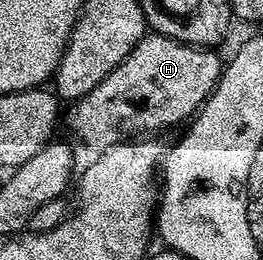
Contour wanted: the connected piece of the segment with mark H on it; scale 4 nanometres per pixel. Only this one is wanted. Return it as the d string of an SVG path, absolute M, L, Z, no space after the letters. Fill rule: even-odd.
M148 34L129 50L125 57L111 73L107 75L89 94L74 101L71 108L66 109L65 124L67 128L87 148L102 150L118 144L126 144L128 140L147 138L159 134L162 128L171 128L174 124L190 121L202 108L207 97L215 90L225 67L224 61L219 61L218 51L211 48L201 48L198 44L183 44L168 36Z

